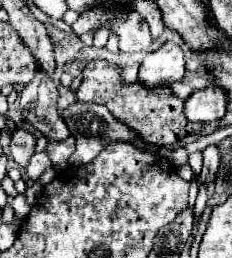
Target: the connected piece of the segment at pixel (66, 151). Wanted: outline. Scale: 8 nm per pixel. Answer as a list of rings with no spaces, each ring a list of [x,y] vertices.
[[[71,135],[71,137],[67,137],[65,141],[59,141],[59,143],[49,143],[47,145],[47,153],[49,153],[49,157],[51,157],[51,161],[53,161],[53,165],[57,165],[57,167],[67,167],[67,159],[69,159],[69,155],[75,151],[75,137]]]

